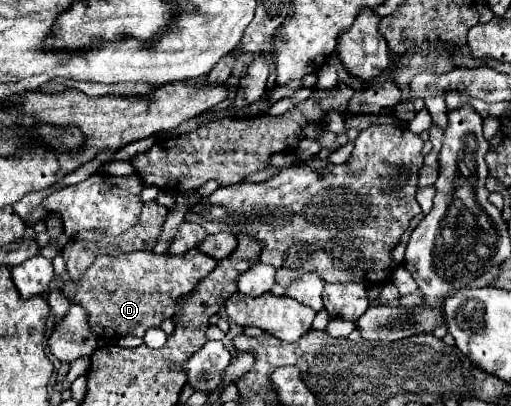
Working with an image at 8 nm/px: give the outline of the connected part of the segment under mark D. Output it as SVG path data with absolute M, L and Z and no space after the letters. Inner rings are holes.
M193 249L187 255L155 255L153 251L135 251L125 253L123 257L97 257L81 283L69 281L61 291L69 297L71 303L79 303L87 309L89 325L97 333L97 337L107 341L115 341L125 333L143 337L147 329L159 327L161 321L171 319L175 313L177 297L189 293L205 275L209 275L217 267L217 263L217 259L207 257L199 249Z

